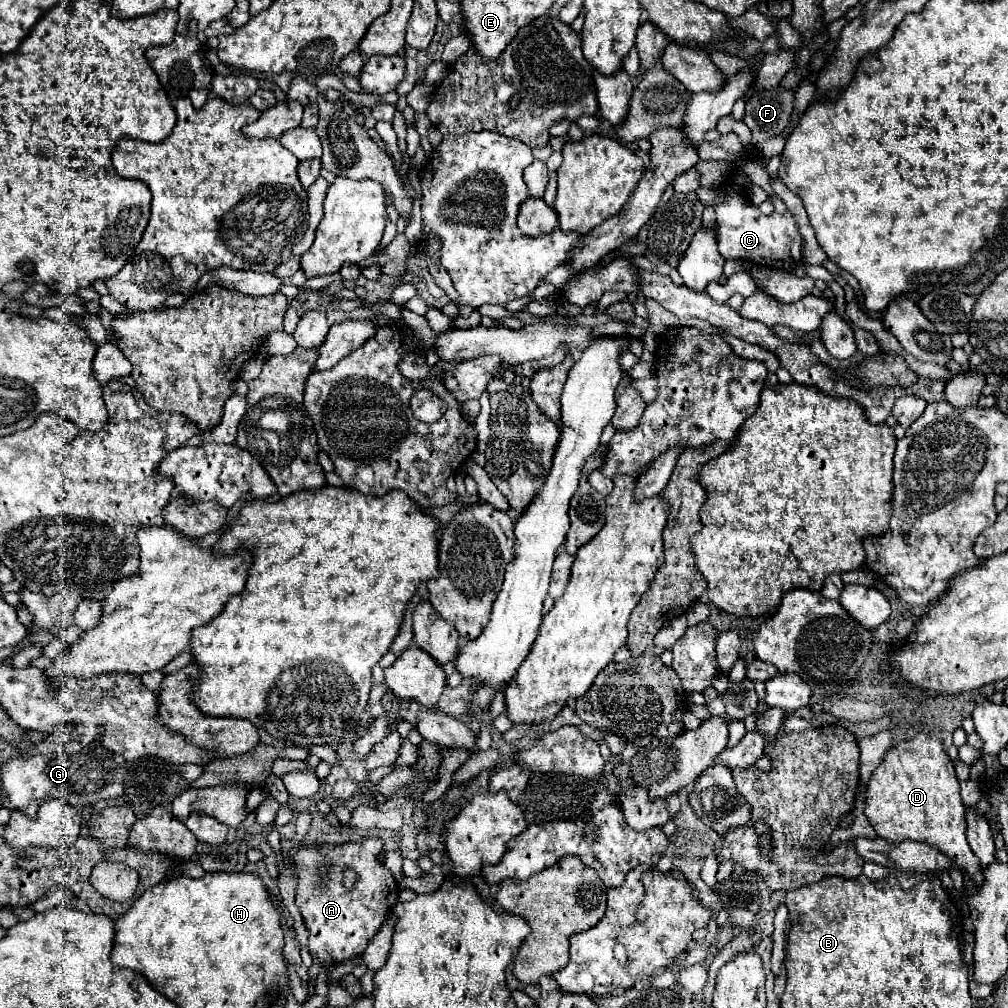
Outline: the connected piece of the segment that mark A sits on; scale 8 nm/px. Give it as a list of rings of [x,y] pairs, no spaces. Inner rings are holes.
[[[358,837],[344,845],[300,847],[292,857],[292,871],[298,879],[296,907],[300,909],[304,923],[310,931],[308,949],[314,957],[314,965],[308,975],[314,981],[324,963],[340,963],[364,953],[368,941],[384,923],[386,915],[398,899],[398,883],[394,875],[378,861],[378,853],[384,849],[380,837]],[[354,867],[358,873],[356,887],[346,893],[342,889],[342,871]],[[319,870],[324,870],[328,879],[320,879]]]

